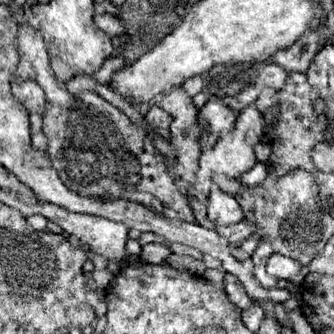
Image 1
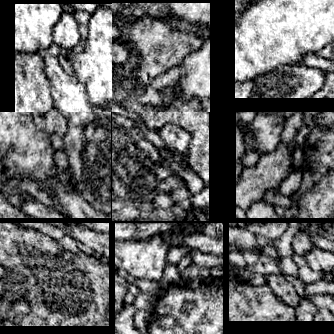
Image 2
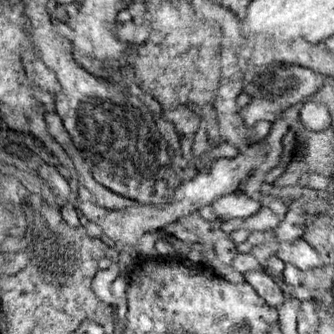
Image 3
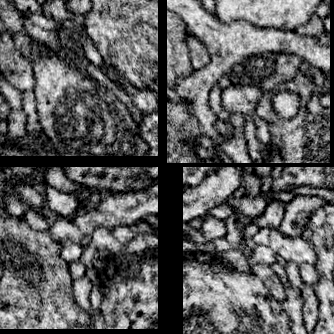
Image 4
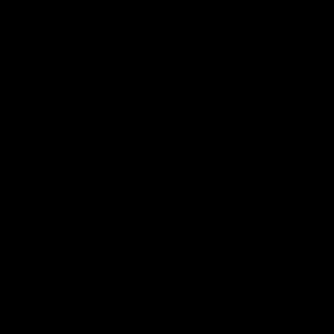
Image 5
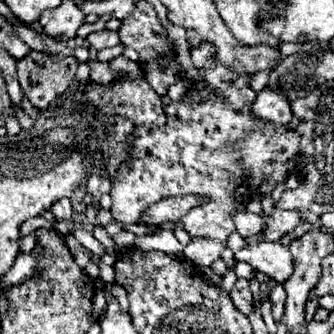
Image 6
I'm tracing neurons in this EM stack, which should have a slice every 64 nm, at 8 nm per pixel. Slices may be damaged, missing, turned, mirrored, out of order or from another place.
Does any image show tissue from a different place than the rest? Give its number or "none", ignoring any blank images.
none

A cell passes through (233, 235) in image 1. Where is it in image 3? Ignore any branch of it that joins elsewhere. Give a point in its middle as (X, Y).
(264, 220)

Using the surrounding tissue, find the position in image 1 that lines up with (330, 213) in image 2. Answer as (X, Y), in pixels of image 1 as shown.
(294, 210)

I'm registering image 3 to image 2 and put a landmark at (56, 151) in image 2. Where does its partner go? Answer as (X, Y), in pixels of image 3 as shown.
(49, 111)

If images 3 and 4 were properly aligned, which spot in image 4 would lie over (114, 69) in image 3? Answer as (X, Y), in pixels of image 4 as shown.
(77, 46)

